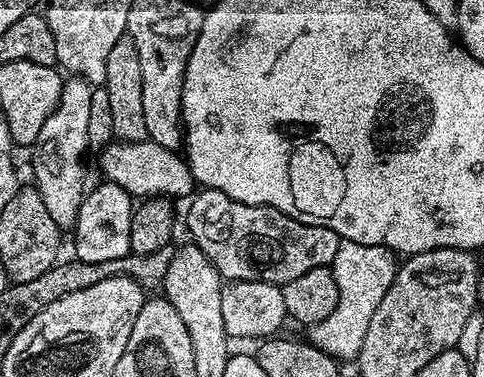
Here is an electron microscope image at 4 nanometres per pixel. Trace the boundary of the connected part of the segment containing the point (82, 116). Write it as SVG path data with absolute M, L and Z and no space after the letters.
M67 77L62 83L58 107L44 120L44 128L40 128L38 141L32 147L34 153L34 179L33 185L40 192L44 205L48 207L48 216L56 220L60 228L73 227L74 221L78 219L78 209L84 195L87 193L86 170L82 167L82 157L88 153L88 108L92 104L92 92L95 87L85 82L82 78Z

